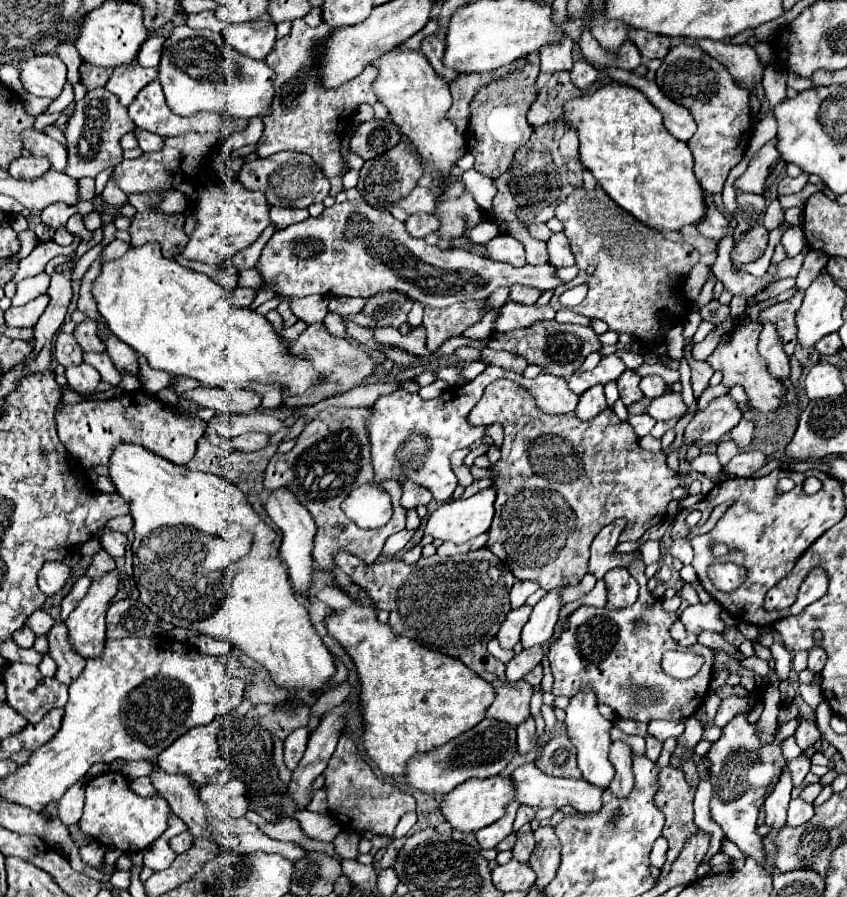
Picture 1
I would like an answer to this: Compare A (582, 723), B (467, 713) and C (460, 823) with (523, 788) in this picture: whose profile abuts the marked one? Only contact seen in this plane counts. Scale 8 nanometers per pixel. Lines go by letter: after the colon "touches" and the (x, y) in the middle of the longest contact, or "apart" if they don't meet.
A: touches (593, 784)
B: apart
C: touches (513, 787)

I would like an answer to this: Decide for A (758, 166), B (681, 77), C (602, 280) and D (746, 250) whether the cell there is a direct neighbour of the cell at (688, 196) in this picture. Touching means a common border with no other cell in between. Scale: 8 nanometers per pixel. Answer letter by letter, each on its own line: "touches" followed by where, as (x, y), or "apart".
A: apart
B: touches (693, 170)
C: touches (625, 209)
D: apart

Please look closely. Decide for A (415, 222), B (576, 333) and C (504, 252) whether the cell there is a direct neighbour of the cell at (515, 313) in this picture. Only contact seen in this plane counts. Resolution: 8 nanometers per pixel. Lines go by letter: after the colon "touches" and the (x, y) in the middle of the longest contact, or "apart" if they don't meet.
A: apart
B: touches (524, 327)
C: apart

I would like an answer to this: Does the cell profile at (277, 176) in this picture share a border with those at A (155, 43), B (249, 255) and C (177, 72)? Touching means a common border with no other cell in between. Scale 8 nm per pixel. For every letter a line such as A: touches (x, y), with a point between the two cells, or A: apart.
A: apart
B: apart
C: apart

